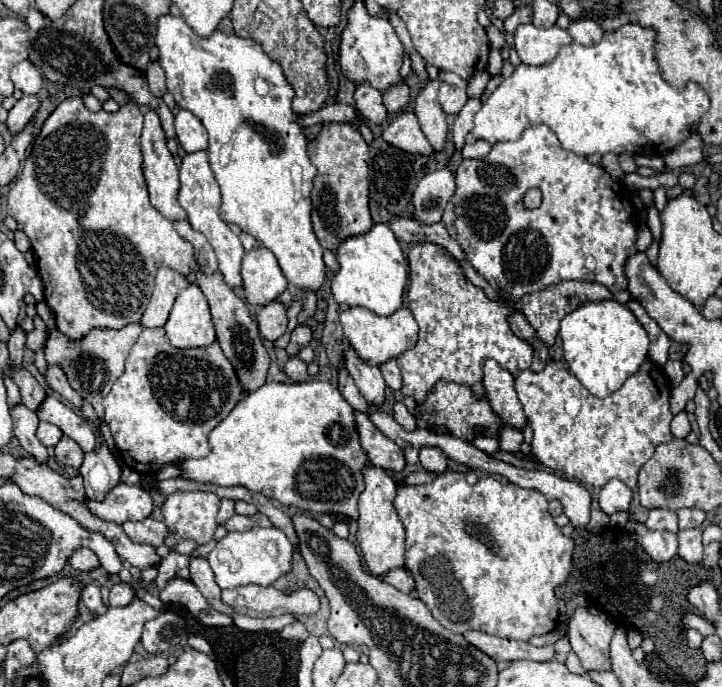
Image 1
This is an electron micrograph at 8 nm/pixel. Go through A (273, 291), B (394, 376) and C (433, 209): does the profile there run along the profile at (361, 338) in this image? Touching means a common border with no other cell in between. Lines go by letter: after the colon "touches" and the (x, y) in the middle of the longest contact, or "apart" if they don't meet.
A: apart
B: touches (387, 361)
C: apart

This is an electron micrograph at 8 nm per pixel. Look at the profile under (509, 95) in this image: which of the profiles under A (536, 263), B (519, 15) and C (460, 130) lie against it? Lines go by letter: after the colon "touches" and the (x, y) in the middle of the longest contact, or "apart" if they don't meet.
A: touches (551, 130)
B: apart
C: touches (474, 116)

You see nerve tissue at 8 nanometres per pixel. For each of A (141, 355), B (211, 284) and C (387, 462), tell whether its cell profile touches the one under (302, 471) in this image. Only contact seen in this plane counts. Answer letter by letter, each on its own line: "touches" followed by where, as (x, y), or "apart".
A: touches (208, 435)
B: touches (257, 387)
C: touches (358, 438)

